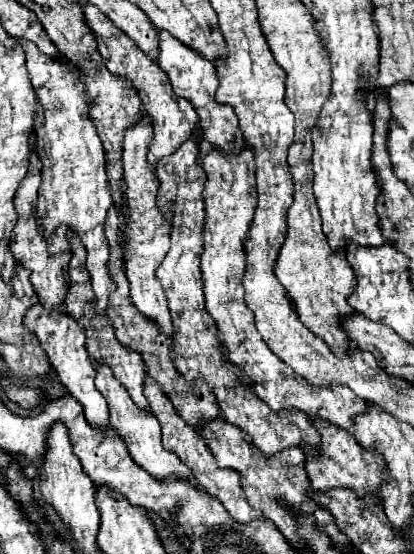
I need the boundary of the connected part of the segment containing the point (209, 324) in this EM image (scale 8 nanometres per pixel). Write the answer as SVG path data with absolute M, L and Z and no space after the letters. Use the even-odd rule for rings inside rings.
M188 139L186 145L180 145L176 153L164 157L156 167L156 177L160 181L158 205L162 205L162 213L172 213L170 219L170 251L160 263L156 277L160 279L164 293L168 297L168 307L172 315L172 351L174 365L184 375L186 381L194 383L194 379L202 377L208 385L212 385L212 393L222 409L222 415L232 425L246 431L254 445L264 455L274 455L286 447L306 447L318 445L320 435L312 427L310 419L304 413L274 413L256 393L248 391L238 377L232 373L230 363L224 359L220 349L218 329L214 319L204 309L204 293L202 293L202 271L200 271L200 253L202 253L202 221L204 221L204 183L206 173L198 161L198 141ZM164 165L172 165L174 171L164 171Z

